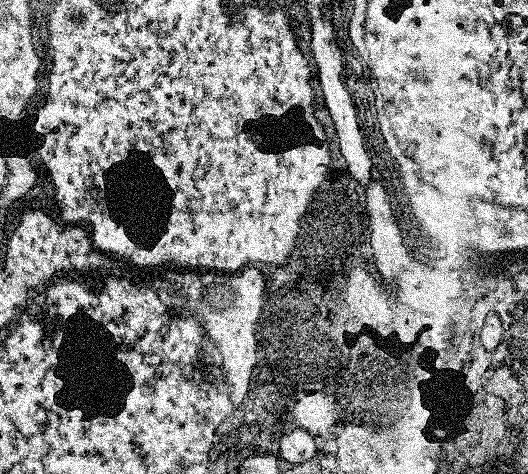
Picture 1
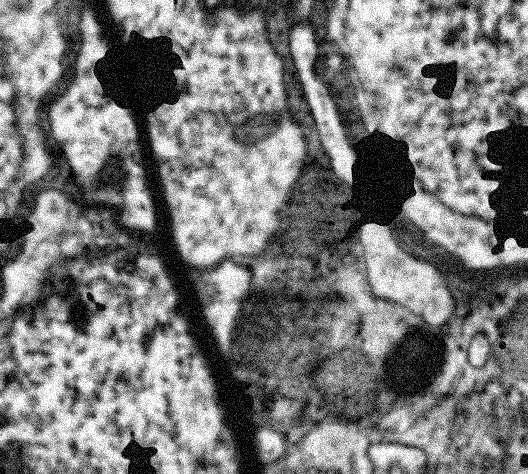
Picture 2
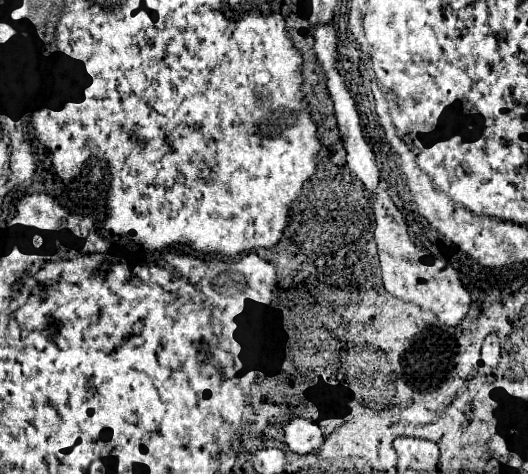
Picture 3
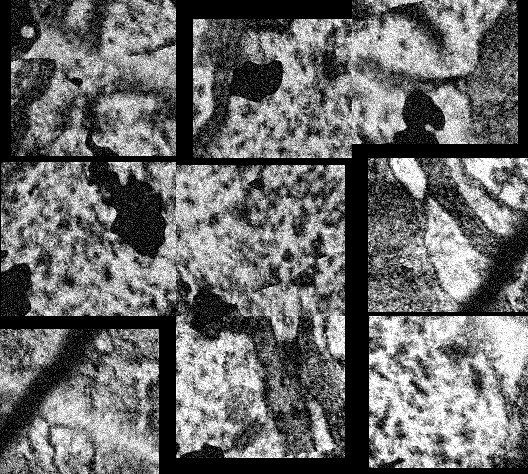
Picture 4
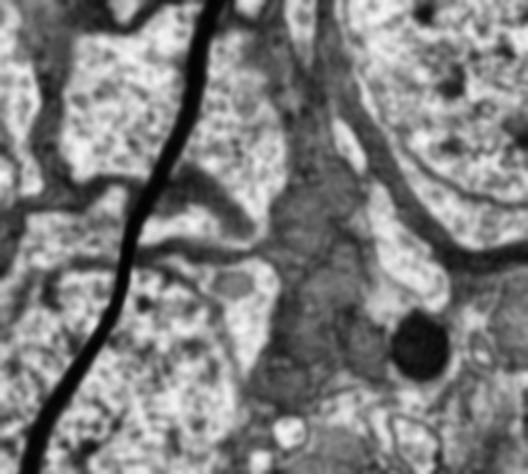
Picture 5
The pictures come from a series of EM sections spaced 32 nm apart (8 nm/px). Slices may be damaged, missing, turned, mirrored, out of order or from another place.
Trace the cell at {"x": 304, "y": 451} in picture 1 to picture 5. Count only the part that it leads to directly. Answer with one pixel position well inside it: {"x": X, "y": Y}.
{"x": 289, "y": 432}

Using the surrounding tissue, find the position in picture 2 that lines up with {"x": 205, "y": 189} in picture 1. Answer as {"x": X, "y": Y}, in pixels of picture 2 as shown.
{"x": 186, "y": 183}

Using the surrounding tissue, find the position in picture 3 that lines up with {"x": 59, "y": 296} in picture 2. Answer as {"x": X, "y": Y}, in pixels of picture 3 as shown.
{"x": 33, "y": 304}

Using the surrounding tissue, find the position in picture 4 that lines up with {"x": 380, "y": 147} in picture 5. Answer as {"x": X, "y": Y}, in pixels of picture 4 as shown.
{"x": 440, "y": 171}

